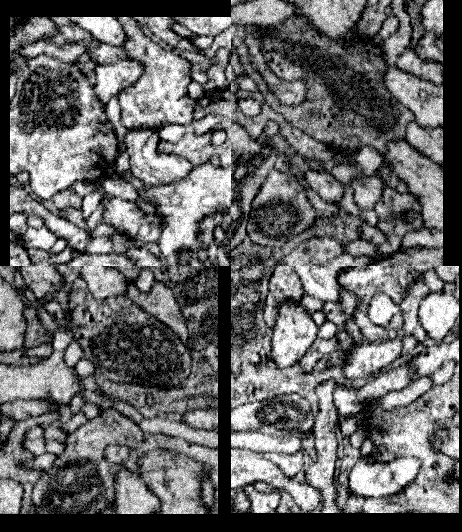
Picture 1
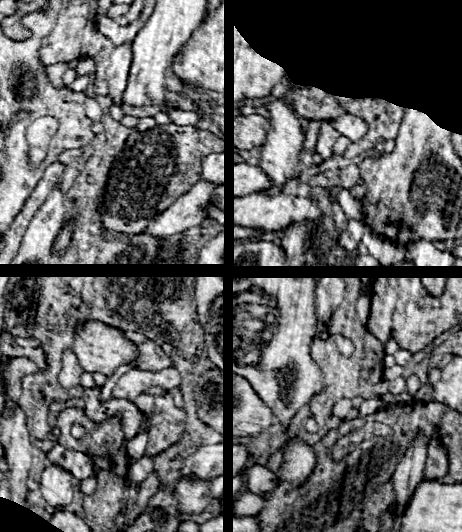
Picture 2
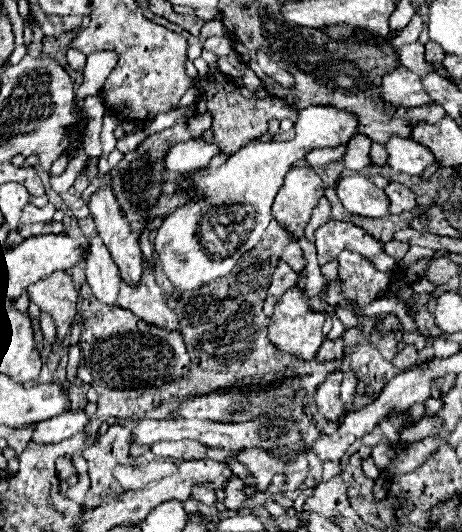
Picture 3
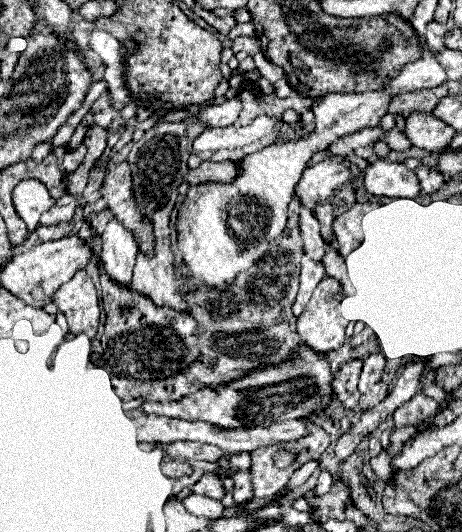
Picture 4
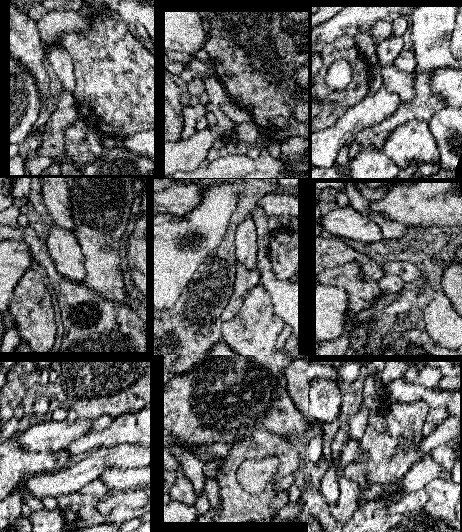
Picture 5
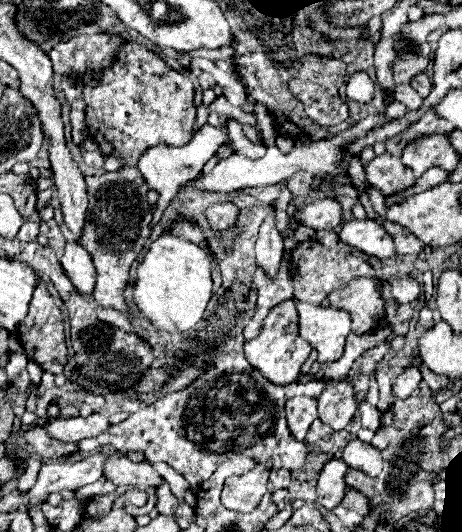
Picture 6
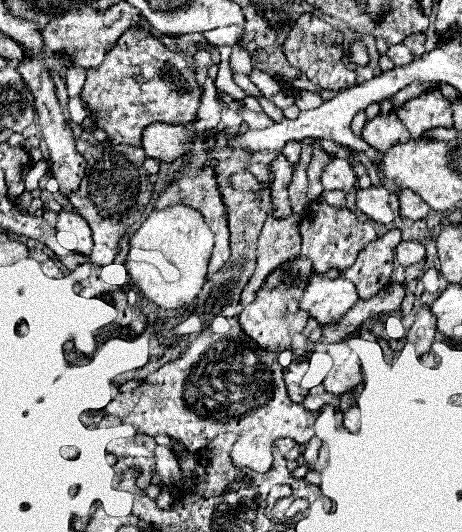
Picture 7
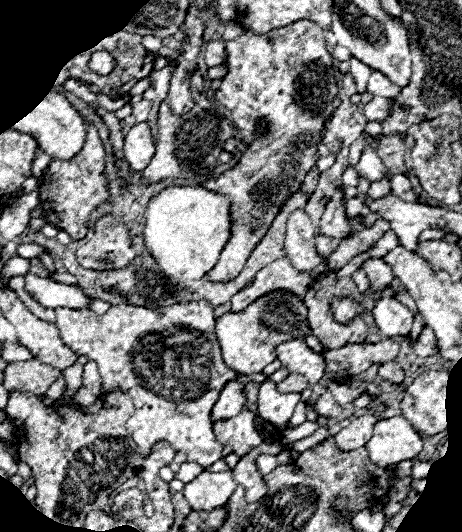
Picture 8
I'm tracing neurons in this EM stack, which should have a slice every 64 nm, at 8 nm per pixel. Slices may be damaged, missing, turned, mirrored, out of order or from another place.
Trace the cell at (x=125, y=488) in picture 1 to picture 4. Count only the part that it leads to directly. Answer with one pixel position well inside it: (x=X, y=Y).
(x=173, y=522)

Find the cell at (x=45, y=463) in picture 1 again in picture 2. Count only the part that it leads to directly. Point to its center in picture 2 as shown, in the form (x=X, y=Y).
(x=55, y=72)

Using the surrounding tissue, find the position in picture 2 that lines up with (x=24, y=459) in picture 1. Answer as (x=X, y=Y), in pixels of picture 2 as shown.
(x=72, y=43)

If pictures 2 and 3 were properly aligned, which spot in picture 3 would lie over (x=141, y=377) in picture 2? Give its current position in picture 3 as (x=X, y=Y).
(x=306, y=289)

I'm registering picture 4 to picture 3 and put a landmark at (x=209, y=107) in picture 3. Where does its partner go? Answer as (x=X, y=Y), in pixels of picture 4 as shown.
(x=236, y=101)

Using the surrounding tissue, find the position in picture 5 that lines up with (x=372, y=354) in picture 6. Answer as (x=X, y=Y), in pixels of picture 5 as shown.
(x=374, y=328)

